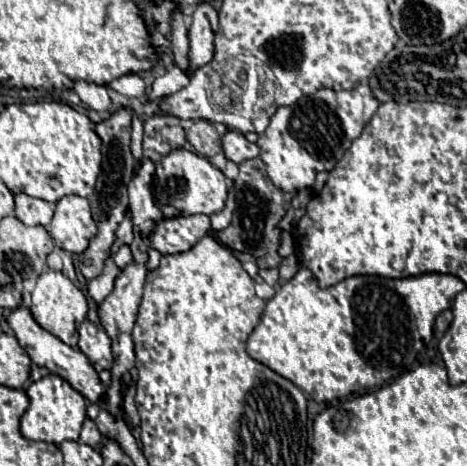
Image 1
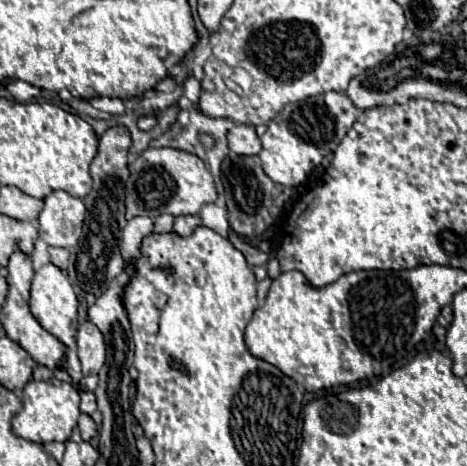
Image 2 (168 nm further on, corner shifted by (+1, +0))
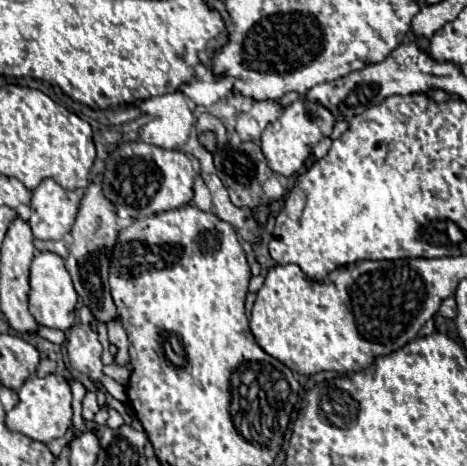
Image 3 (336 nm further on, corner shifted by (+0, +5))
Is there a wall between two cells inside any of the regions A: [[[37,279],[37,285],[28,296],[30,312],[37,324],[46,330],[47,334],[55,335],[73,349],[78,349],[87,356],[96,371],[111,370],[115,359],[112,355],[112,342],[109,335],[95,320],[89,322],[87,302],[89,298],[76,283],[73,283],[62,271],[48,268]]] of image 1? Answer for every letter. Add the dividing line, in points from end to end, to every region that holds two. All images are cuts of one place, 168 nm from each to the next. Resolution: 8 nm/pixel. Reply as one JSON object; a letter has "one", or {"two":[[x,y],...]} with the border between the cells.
{"A":{"two":[[88,318],[86,317],[77,326],[78,348]]}}

